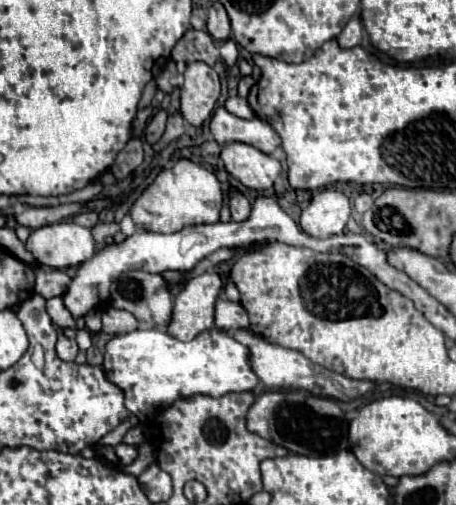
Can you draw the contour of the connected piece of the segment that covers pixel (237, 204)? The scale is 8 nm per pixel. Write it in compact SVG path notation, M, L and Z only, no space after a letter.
M232 192L232 198L230 198L228 204L230 204L230 214L232 214L234 222L248 220L248 216L250 216L250 202L240 192Z

